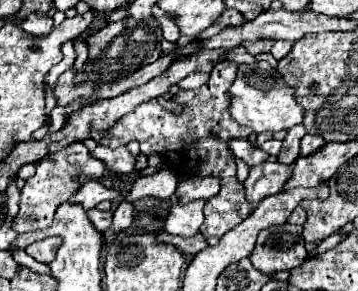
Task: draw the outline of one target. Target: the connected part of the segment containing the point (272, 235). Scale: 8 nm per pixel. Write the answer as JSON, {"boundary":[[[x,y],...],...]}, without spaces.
{"boundary":[[[284,224],[272,230],[262,230],[256,240],[256,248],[250,254],[252,264],[264,272],[294,270],[306,260],[308,252],[304,248],[302,226]]]}

